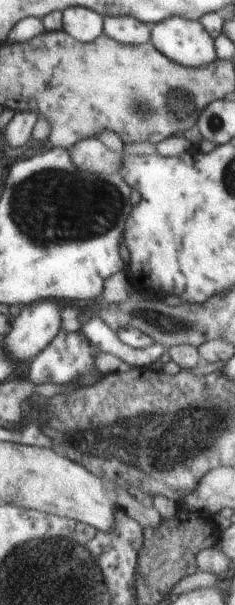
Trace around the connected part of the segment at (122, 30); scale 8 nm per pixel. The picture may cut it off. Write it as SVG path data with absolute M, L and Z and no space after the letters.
M133 16L105 18L105 34L127 45L141 45L152 42L152 26L139 22Z

